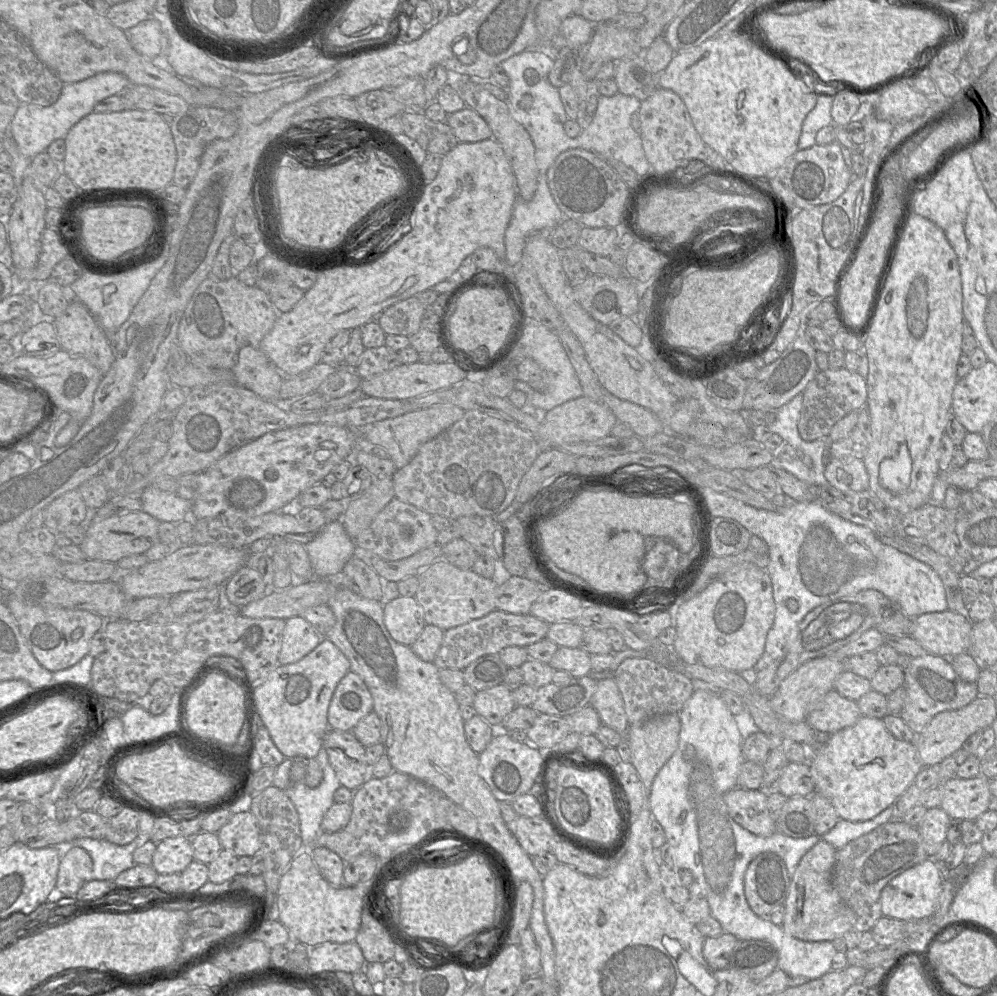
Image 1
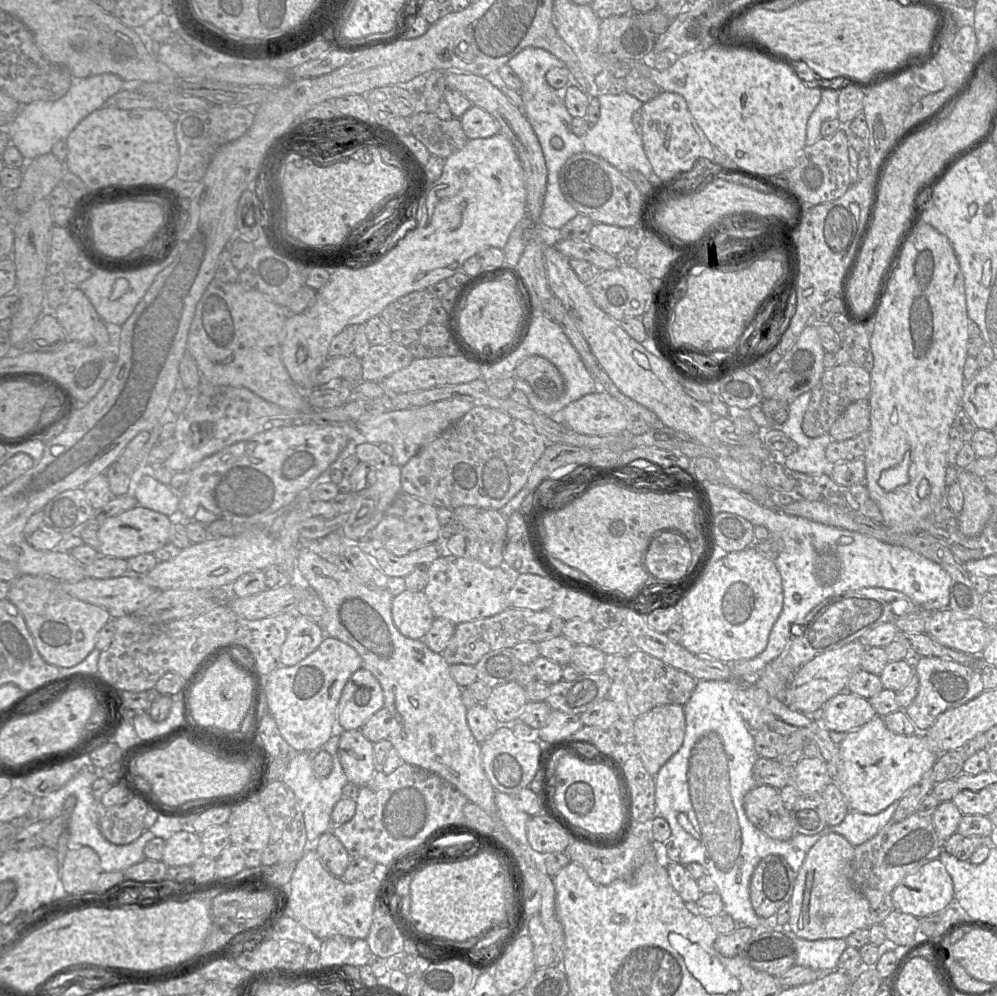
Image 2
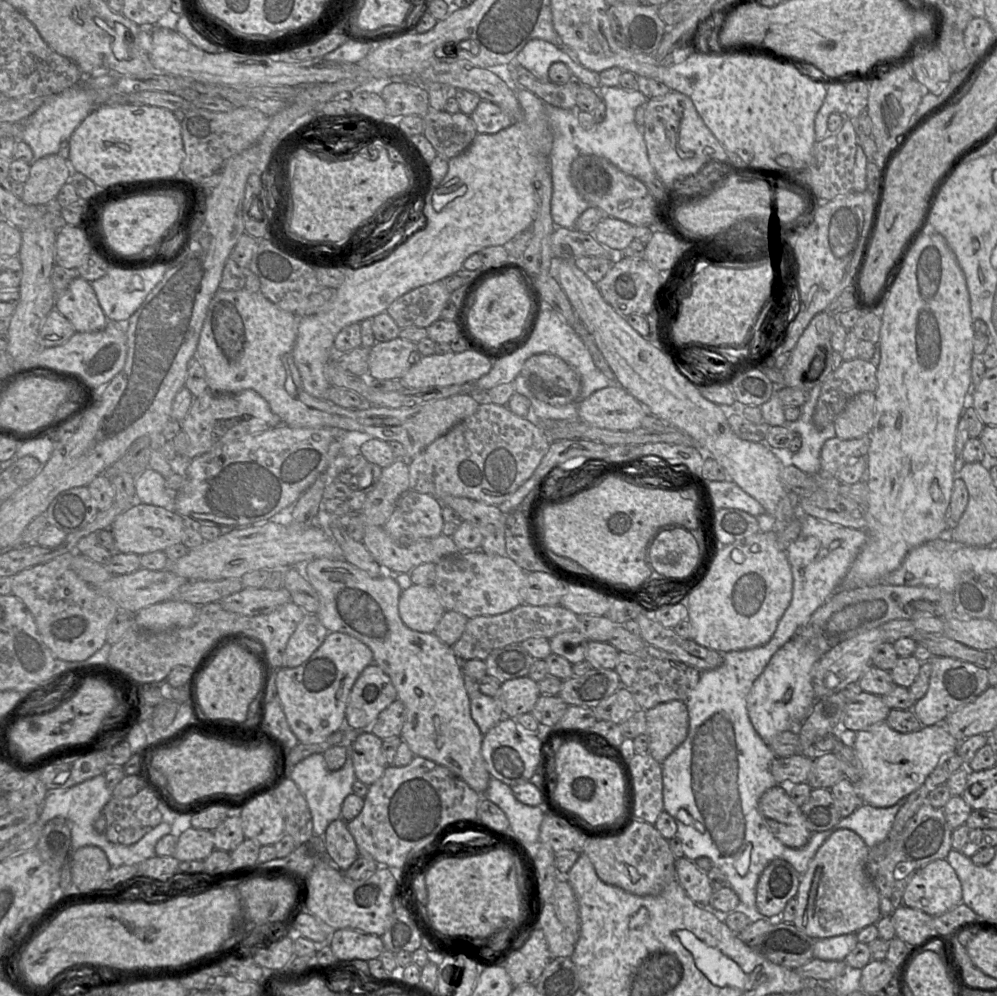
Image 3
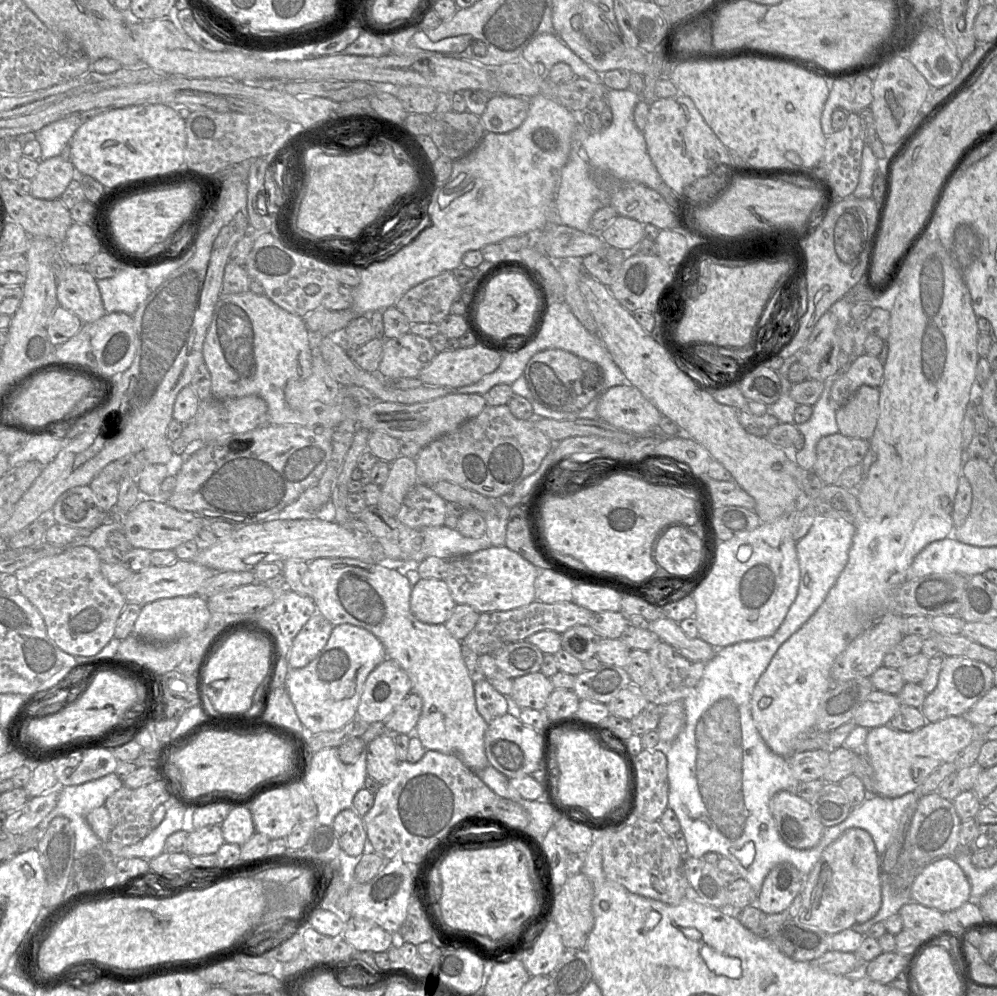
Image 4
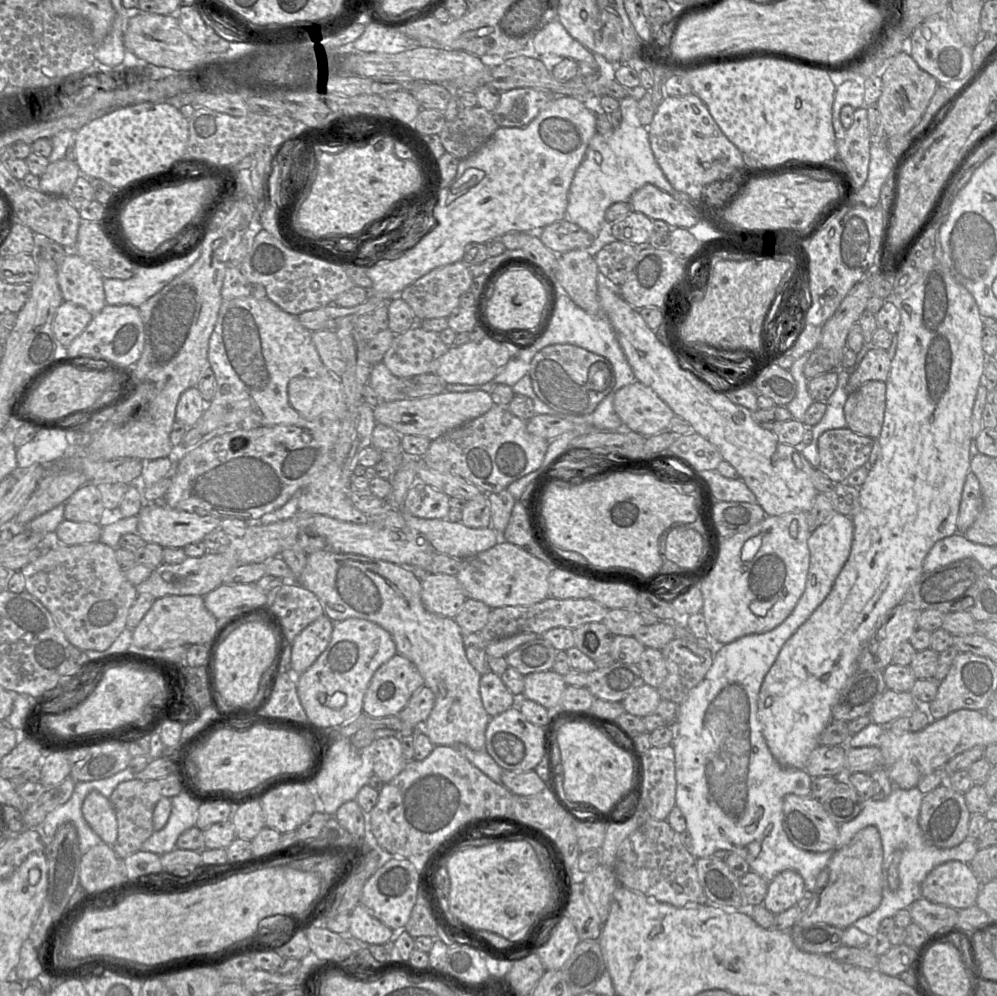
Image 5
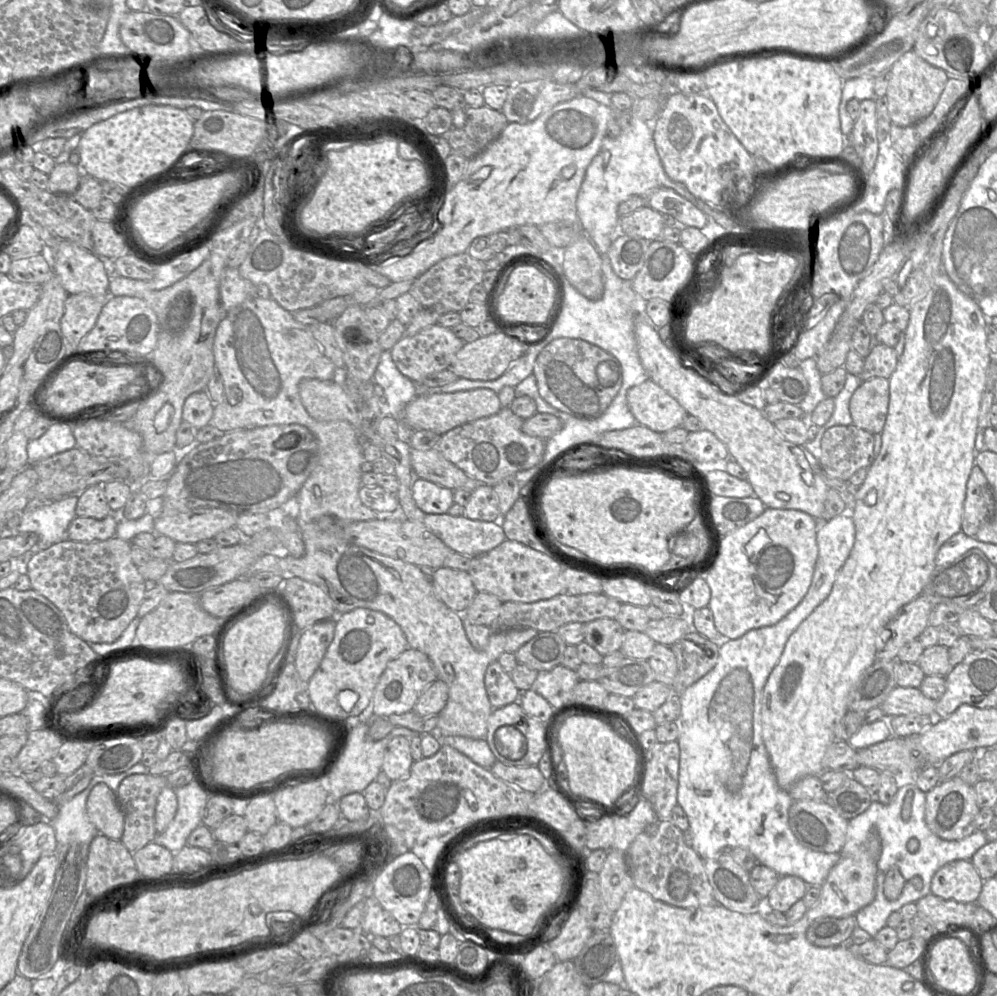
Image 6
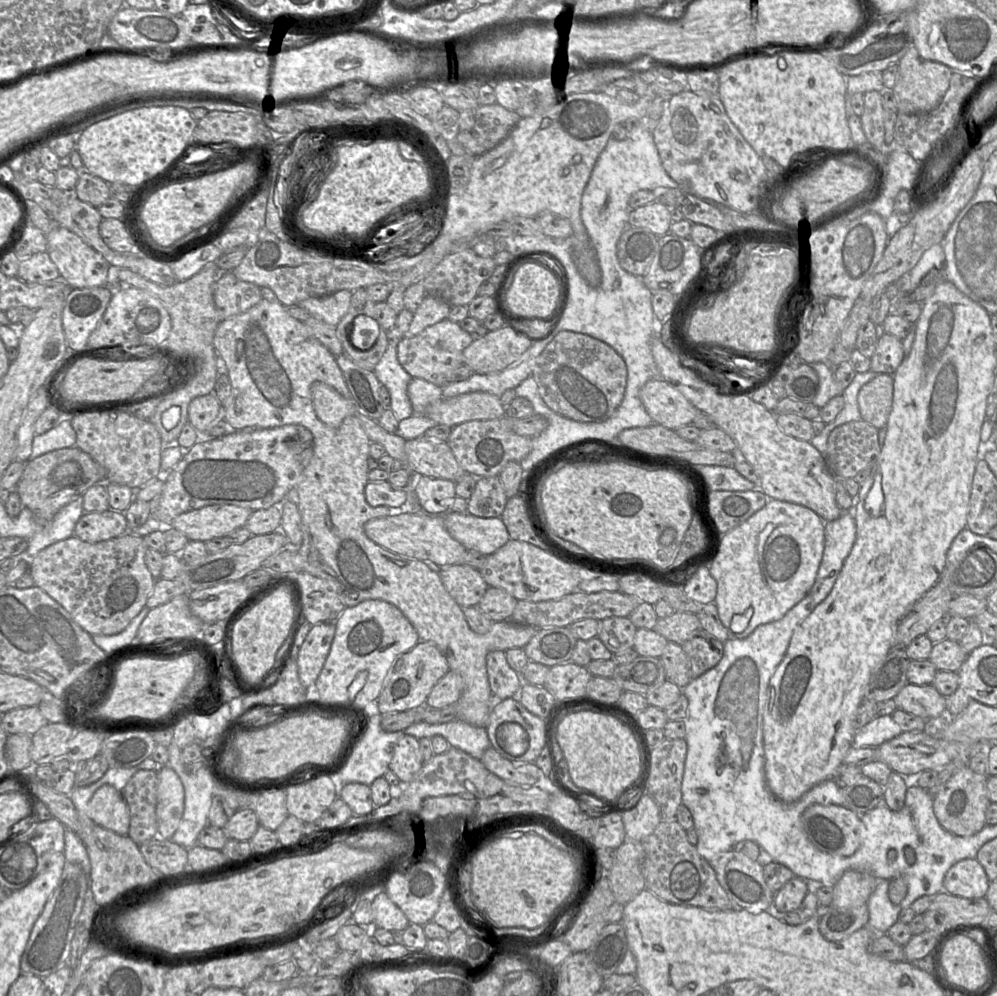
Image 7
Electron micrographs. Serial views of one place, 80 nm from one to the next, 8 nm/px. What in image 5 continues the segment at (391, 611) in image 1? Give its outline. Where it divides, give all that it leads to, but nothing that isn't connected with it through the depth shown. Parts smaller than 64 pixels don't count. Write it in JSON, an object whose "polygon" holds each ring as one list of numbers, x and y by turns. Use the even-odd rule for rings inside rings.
{"polygon":[[428,574,421,584,422,603,431,613,454,618,467,600,456,575]]}

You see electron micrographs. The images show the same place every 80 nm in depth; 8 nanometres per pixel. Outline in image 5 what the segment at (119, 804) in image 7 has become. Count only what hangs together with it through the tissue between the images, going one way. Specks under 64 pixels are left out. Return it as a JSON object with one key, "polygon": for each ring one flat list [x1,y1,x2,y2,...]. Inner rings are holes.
{"polygon":[[91,791,83,801,82,814,104,843,111,846,115,844,118,824,109,798,98,791]]}

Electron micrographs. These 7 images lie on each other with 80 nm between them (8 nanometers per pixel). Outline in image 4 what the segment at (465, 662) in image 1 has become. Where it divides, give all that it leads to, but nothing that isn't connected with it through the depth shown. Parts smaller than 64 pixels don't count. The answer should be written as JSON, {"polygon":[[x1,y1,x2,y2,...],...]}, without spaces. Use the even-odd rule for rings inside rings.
{"polygon":[[538,600,505,611,489,611,480,614,472,631,461,641,478,655,495,653,506,644,527,639,542,630,553,630,560,634,575,625,588,625,593,612,573,601,545,603]]}

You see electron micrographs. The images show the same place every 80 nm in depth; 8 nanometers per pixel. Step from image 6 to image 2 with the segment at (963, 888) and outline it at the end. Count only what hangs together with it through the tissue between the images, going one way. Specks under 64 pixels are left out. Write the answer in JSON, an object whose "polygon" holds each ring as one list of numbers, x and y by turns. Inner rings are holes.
{"polygon":[[938,858,909,873,892,892,894,910,917,918,937,913,954,900,952,878]]}

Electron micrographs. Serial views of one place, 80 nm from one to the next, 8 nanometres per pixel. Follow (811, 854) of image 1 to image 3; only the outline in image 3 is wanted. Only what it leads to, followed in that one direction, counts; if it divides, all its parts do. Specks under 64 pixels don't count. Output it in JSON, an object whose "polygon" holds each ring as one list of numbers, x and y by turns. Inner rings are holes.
{"polygon":[[840,829,831,834,809,862,807,871,800,876,796,894,797,912,793,924,812,938,828,938,849,933,876,924,881,918,878,890,867,872,869,847,854,831]]}

